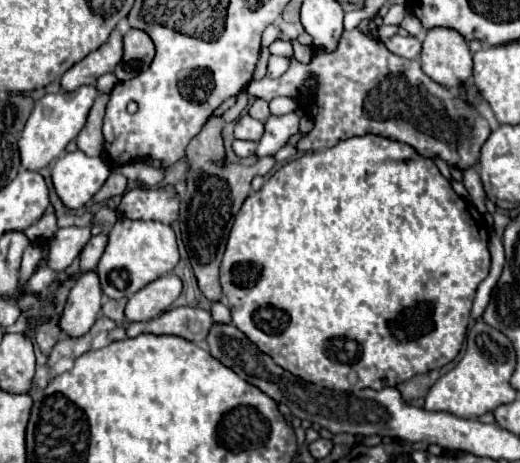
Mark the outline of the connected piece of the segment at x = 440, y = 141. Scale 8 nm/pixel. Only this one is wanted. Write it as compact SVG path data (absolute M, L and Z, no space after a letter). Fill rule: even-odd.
M360 29L344 31L334 53L318 53L310 65L292 59L282 77L256 79L246 91L264 101L288 95L297 103L308 105L314 129L294 145L300 153L334 147L342 139L372 133L406 143L422 157L438 157L448 167L466 171L466 167L476 167L480 149L492 131L480 111L466 107L454 91L434 83L416 59L390 53L382 41L366 37ZM312 75L318 77L316 95L311 94L306 83Z

